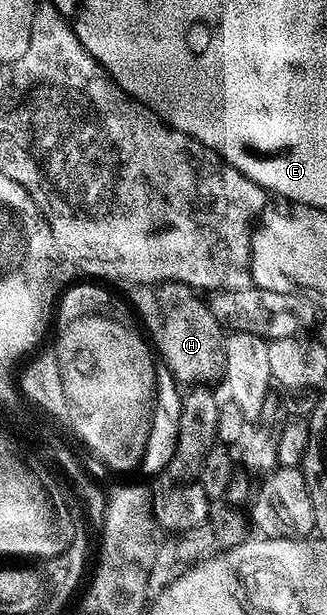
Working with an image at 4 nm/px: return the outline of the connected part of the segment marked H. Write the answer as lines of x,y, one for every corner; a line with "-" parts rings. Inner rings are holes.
162,283
158,287
162,305
161,329
158,334
160,340
160,355
164,358
163,366
169,369
177,381
184,379
188,385
212,385
215,379
223,380
224,376
224,341
225,328
214,317
214,313
208,308
203,298
199,299
197,288
188,287
185,283

